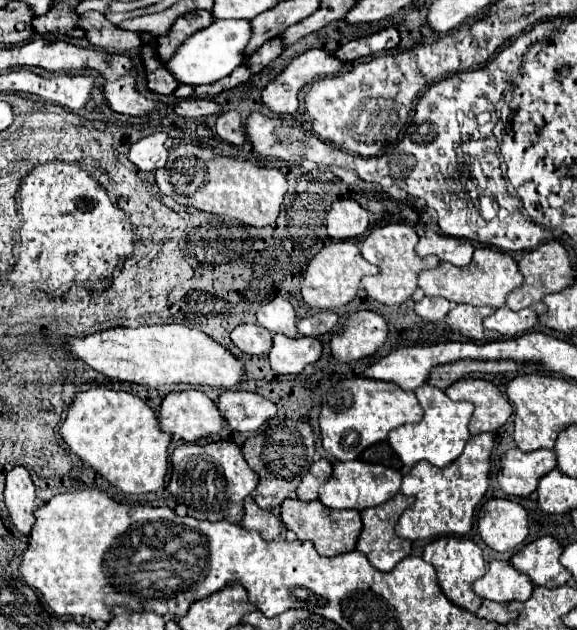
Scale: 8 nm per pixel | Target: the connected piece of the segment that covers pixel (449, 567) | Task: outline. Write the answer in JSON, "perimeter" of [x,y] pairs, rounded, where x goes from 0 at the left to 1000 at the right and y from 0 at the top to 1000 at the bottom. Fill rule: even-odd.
{"perimeter":[[[764,851],[757,857],[747,857],[737,873],[733,873],[733,889],[750,895],[757,905],[757,917],[761,917],[761,930],[768,937],[768,943],[789,959],[799,962],[813,971],[827,971],[834,962],[834,949],[820,940],[820,924],[827,917],[834,917],[841,911],[841,889],[837,889],[837,876],[834,870],[813,857],[813,854],[799,854],[799,851]]]}

